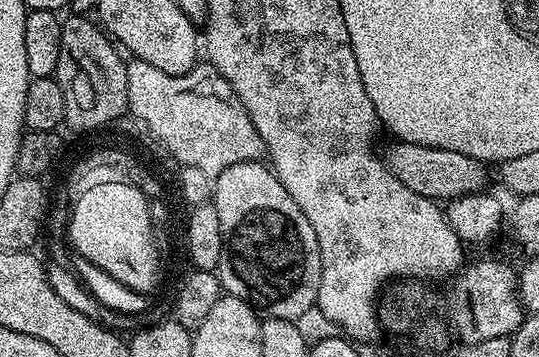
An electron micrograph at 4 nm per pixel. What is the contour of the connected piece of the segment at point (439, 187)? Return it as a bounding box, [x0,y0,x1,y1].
[385,141,488,201]

